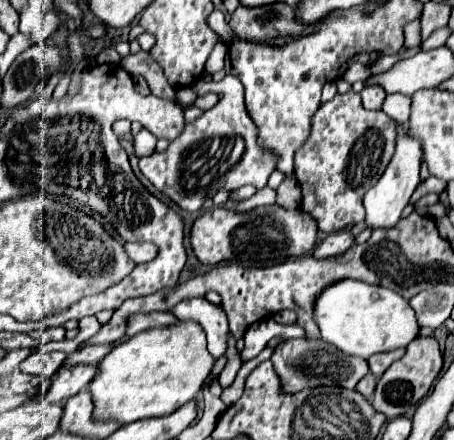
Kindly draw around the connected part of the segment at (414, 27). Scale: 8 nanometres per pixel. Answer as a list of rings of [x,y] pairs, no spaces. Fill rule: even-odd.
[[[420,17],[418,21],[412,21],[404,27],[404,31],[410,31],[410,39],[406,39],[406,47],[414,47],[420,43]],[[414,43],[414,45],[412,45]]]

